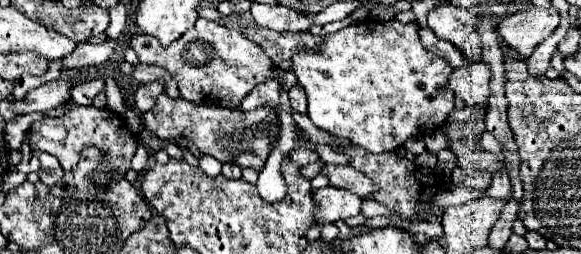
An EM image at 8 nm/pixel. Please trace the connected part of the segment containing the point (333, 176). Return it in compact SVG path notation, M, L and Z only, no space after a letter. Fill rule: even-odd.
M325 164L323 174L329 176L329 182L333 186L341 186L353 194L357 194L361 200L367 200L371 194L377 192L377 186L369 176L363 172L357 172L353 166L333 166Z

